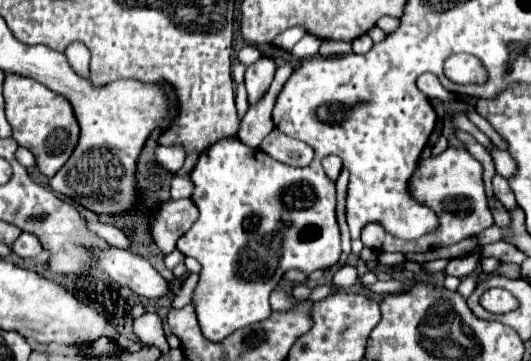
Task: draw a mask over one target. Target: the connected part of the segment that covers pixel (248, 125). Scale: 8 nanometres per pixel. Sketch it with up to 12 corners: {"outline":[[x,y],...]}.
{"outline":[[278,67],[268,93],[240,123],[240,141],[260,147],[274,129],[270,113],[294,69]]}

